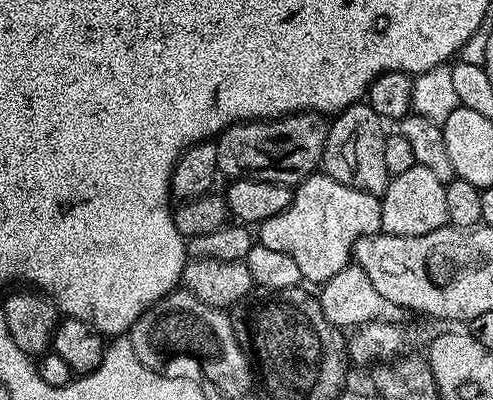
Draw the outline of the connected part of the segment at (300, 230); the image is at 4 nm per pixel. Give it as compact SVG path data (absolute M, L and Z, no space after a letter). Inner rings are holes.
M325 174L309 176L293 189L290 204L280 214L268 218L257 229L257 243L268 246L268 250L280 250L300 266L303 281L311 280L315 286L325 284L328 278L340 274L351 263L354 243L361 236L372 236L382 232L382 201L377 195L354 189L343 182L334 181Z

